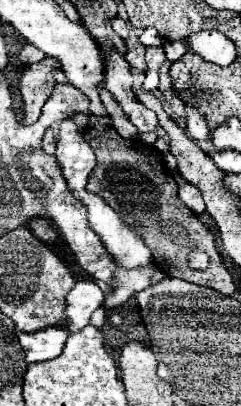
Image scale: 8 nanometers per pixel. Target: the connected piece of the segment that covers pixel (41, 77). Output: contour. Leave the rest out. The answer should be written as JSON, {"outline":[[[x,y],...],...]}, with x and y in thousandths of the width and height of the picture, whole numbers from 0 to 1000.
{"outline":[[[166,148],[158,158],[133,158],[100,172],[100,187],[83,192],[83,227],[100,236],[108,281],[75,300],[83,310],[141,305],[174,281],[174,261],[216,232],[216,212],[232,207],[224,172],[249,172],[232,148]]]}

